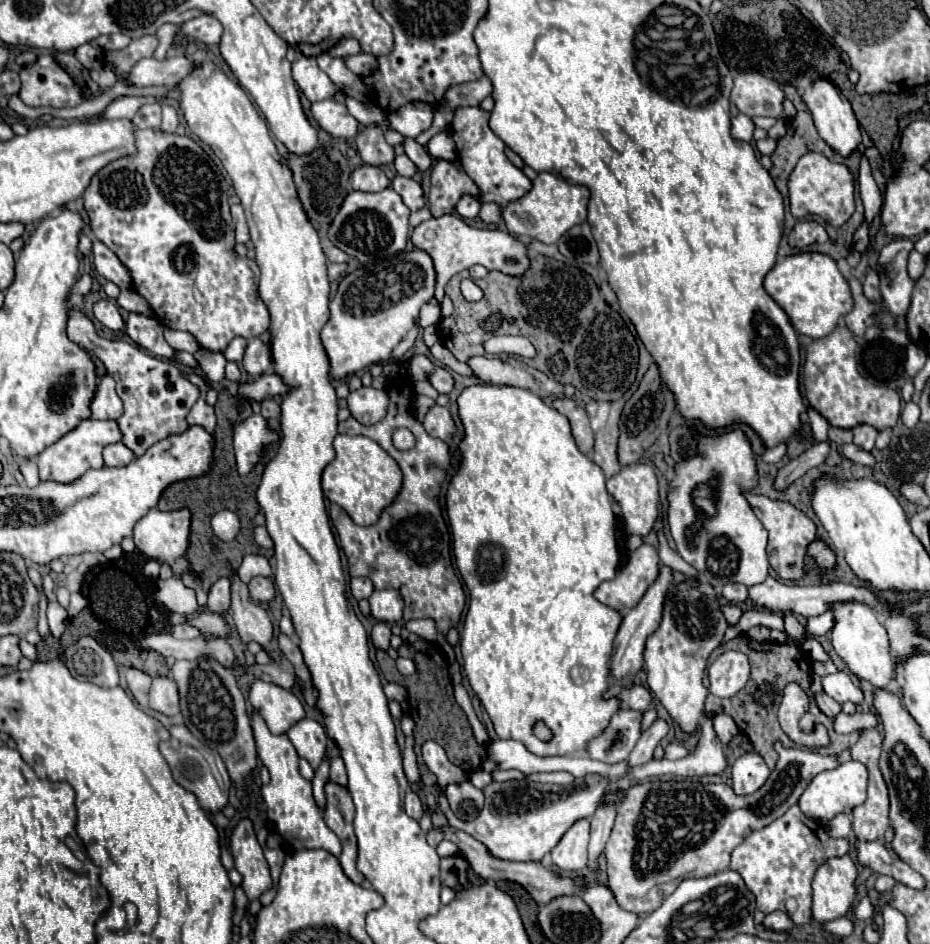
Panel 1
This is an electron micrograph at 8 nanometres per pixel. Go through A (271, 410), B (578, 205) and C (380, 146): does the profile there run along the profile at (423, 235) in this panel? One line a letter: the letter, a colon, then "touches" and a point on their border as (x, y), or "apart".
A: apart
B: touches (514, 235)
C: apart

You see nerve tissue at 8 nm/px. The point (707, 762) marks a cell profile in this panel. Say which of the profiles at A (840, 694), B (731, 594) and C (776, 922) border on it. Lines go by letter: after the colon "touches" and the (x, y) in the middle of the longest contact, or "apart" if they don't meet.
A: apart
B: apart
C: apart

